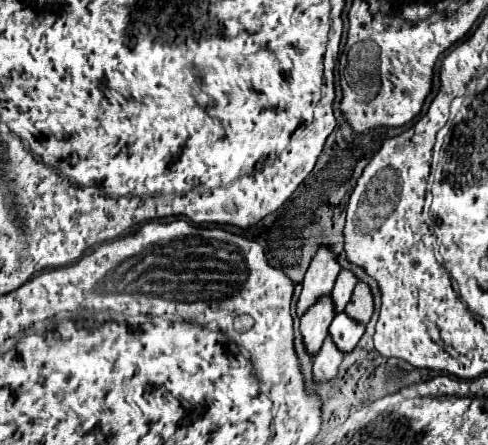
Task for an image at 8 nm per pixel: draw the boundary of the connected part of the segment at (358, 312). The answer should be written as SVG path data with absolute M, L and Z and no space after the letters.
M367 283L357 285L357 291L353 291L353 297L347 303L345 313L359 323L369 323L369 319L373 315L373 295L371 295L371 289Z

